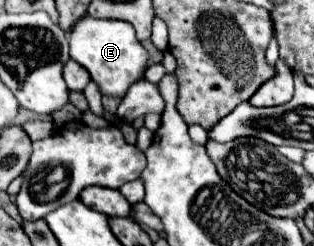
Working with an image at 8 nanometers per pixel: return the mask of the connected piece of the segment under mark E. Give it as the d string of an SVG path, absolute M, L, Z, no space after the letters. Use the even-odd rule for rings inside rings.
M85 16L69 32L69 48L71 48L69 50L71 58L79 62L83 68L87 68L87 72L91 74L93 82L99 86L103 96L123 98L127 86L143 80L143 74L147 70L147 58L149 58L147 50L135 38L133 26L121 20L97 20Z

